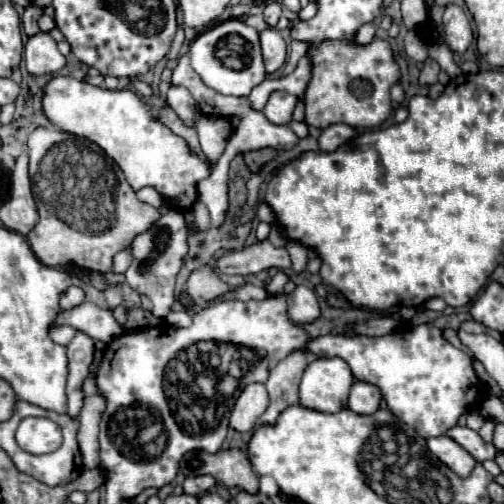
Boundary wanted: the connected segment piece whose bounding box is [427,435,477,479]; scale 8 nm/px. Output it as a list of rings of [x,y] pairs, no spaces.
[[[445,435],[429,439],[427,445],[429,445],[429,451],[433,451],[433,455],[437,455],[437,459],[441,459],[461,479],[469,477],[477,465],[477,461],[461,445],[453,443],[453,439],[449,439]]]

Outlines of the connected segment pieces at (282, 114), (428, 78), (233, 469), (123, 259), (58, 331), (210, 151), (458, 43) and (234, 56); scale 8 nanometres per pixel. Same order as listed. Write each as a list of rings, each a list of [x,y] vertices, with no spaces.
[[[275,91],[269,97],[269,101],[263,109],[263,115],[275,125],[287,125],[293,119],[293,109],[297,103],[299,103],[299,97],[285,93],[285,91]]]
[[[427,59],[425,65],[423,65],[423,69],[421,69],[419,83],[421,83],[421,85],[433,85],[433,83],[437,83],[437,75],[439,75],[439,71],[441,71],[439,63],[437,63],[435,59]]]
[[[239,449],[217,451],[213,455],[205,451],[191,451],[181,459],[179,471],[185,477],[211,475],[215,477],[215,481],[227,487],[239,487],[249,493],[257,491],[259,487],[257,475],[253,473],[247,455]]]
[[[119,251],[115,257],[113,257],[113,273],[125,273],[129,267],[129,251]]]
[[[53,323],[51,331],[49,331],[49,337],[55,343],[59,343],[59,345],[69,345],[71,339],[75,337],[75,333],[77,331],[73,331],[73,327],[69,327],[69,325],[57,325],[57,323]]]
[[[205,115],[199,119],[195,129],[201,141],[201,151],[205,153],[205,161],[211,167],[217,165],[237,125],[239,125],[239,117],[207,117]]]
[[[447,5],[443,25],[445,25],[445,41],[451,47],[451,51],[465,53],[473,41],[473,33],[463,9],[457,5]]]
[[[229,19],[207,29],[191,43],[189,53],[195,73],[203,79],[207,87],[215,89],[221,95],[247,97],[253,87],[265,81],[267,75],[261,57],[259,33],[253,27],[245,25],[241,19]]]

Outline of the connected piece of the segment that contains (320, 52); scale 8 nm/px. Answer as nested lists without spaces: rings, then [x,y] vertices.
[[[373,39],[369,45],[355,45],[351,41],[325,41],[319,49],[309,49],[313,75],[303,95],[305,101],[305,123],[315,129],[327,129],[333,123],[345,123],[351,127],[377,127],[385,123],[391,113],[389,89],[399,81],[399,67],[393,61],[393,51],[387,41]]]

